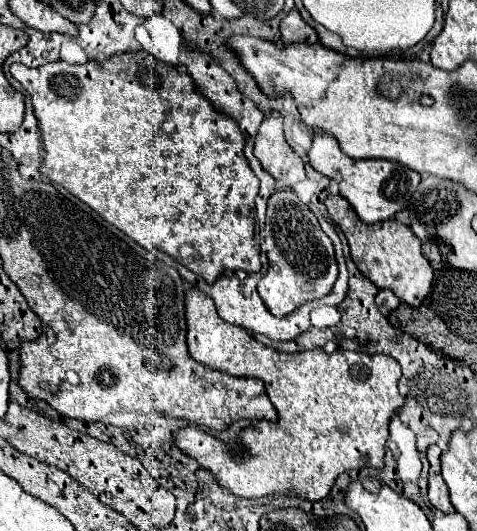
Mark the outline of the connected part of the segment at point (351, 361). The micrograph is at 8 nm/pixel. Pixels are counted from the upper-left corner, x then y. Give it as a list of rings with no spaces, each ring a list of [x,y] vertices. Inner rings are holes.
[[[202,291],[186,293],[186,343],[190,355],[212,369],[230,373],[230,375],[244,375],[244,377],[258,377],[266,385],[266,393],[272,405],[278,411],[278,421],[258,421],[252,427],[246,427],[240,437],[246,445],[246,457],[242,463],[234,459],[230,451],[222,447],[216,451],[216,439],[210,435],[186,427],[176,435],[176,445],[198,459],[206,469],[210,469],[220,483],[220,487],[232,491],[238,497],[264,497],[270,493],[288,493],[294,491],[300,497],[318,501],[324,499],[334,485],[336,477],[350,469],[362,467],[384,467],[384,449],[388,441],[388,421],[390,417],[402,407],[402,397],[398,393],[398,379],[400,379],[400,365],[388,355],[370,355],[358,351],[336,349],[334,353],[326,353],[324,349],[310,349],[298,353],[280,353],[250,337],[242,327],[224,323],[214,307],[214,301]]]

